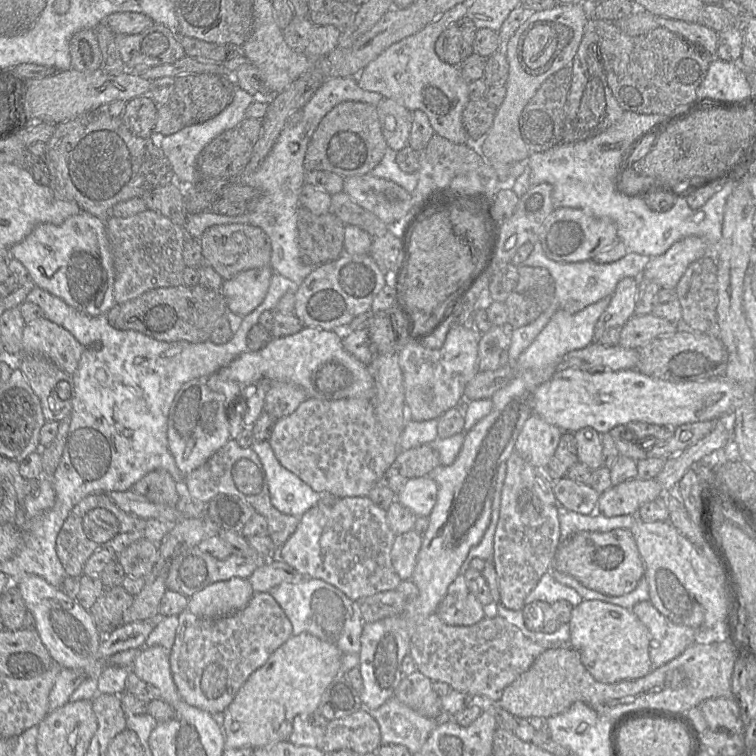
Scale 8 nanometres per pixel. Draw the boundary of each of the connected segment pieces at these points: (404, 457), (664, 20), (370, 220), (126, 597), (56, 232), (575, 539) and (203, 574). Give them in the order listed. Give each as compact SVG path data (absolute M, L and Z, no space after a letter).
M423 444L399 452L391 466L396 467L403 477L413 479L430 475L440 465L438 452L429 444Z
M656 16L656 21L660 27L668 29L711 54L715 54L718 43L718 32L715 30L701 23L690 23L664 16Z
M344 191L331 195L331 212L344 224L359 227L372 238L381 237L390 229L373 213L359 206Z
M122 585L105 588L89 612L101 633L108 634L122 625L123 615L133 601L134 596L129 594Z
M82 211L69 217L60 225L40 224L24 240L10 248L9 256L27 268L37 287L62 299L81 313L92 317L105 315L116 304L114 301L114 261L106 220Z
M628 529L573 534L560 542L552 569L571 575L586 588L614 597L632 592L645 575L645 564Z
M194 546L173 558L166 578L166 587L189 598L217 581L229 580L233 577L248 579L256 568L257 565L252 559L233 554L225 559L217 559Z

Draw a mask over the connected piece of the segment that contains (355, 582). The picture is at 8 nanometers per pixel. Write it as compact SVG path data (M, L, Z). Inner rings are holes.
M367 496L335 498L333 502L321 501L301 517L295 532L277 549L275 560L281 560L305 578L323 580L356 601L379 592L396 590L401 583L391 561L391 549L396 535L387 523L387 511L379 508Z

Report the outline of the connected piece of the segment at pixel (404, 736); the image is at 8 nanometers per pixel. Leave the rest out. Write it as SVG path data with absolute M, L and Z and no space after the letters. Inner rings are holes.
M395 697L389 698L378 709L368 711L380 727L381 745L404 745L412 755L421 749L434 728L436 728L441 722L445 722L445 720L452 718L452 716L449 716L445 712L436 718L424 717L400 702Z

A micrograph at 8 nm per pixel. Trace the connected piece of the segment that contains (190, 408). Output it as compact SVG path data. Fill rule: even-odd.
M207 378L193 379L177 392L169 409L167 439L176 466L184 476L203 465L230 439L230 424L224 401L223 394L207 386Z

